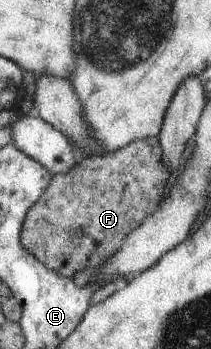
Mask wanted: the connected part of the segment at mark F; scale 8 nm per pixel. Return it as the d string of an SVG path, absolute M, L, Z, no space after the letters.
M156 138L131 141L124 148L99 155L82 158L82 161L66 175L52 175L52 181L44 195L29 209L21 233L21 242L50 269L64 277L73 277L78 271L96 269L109 260L128 239L130 232L140 227L161 203L170 169L166 167L165 152Z

